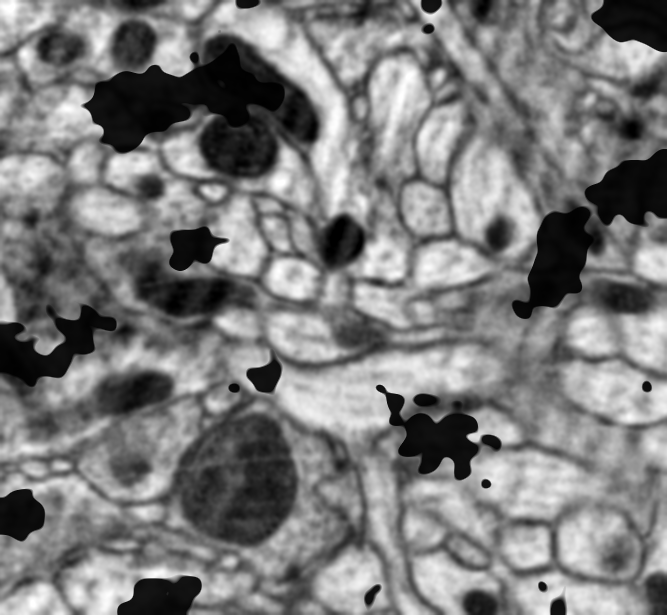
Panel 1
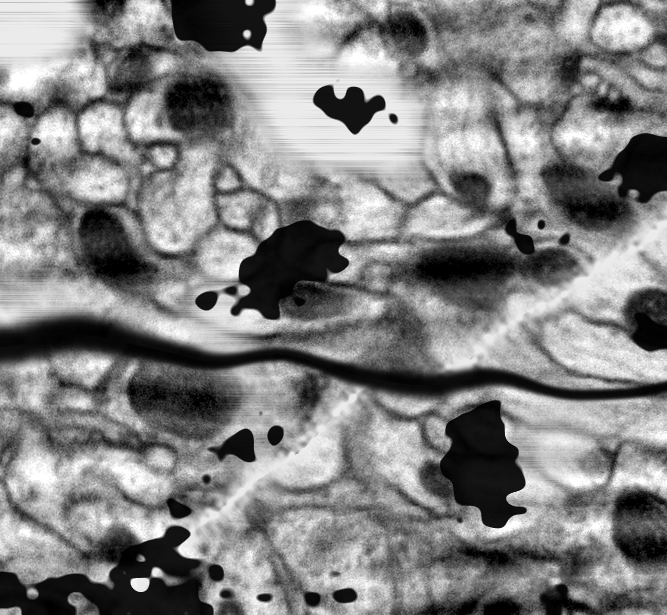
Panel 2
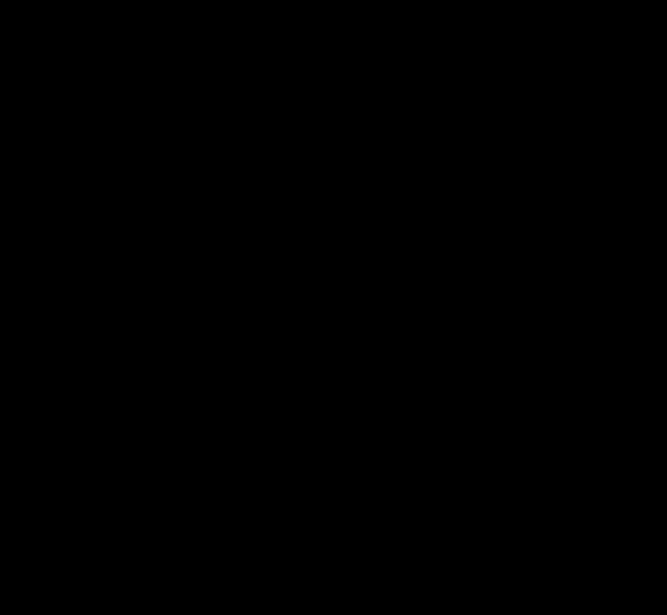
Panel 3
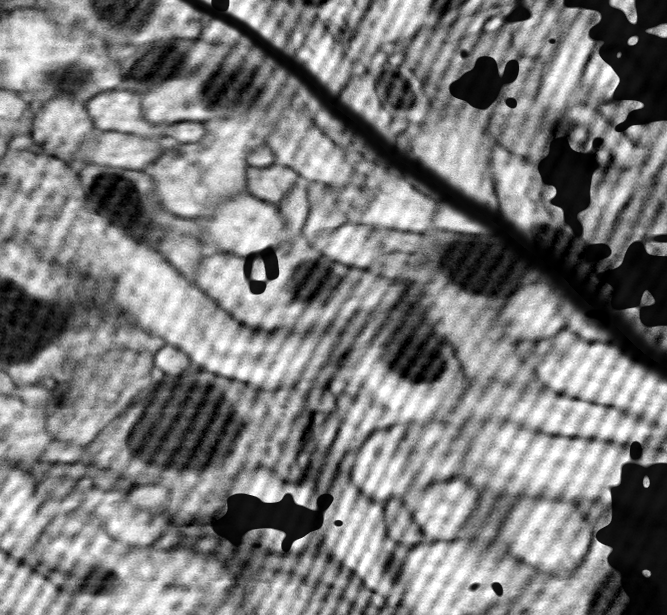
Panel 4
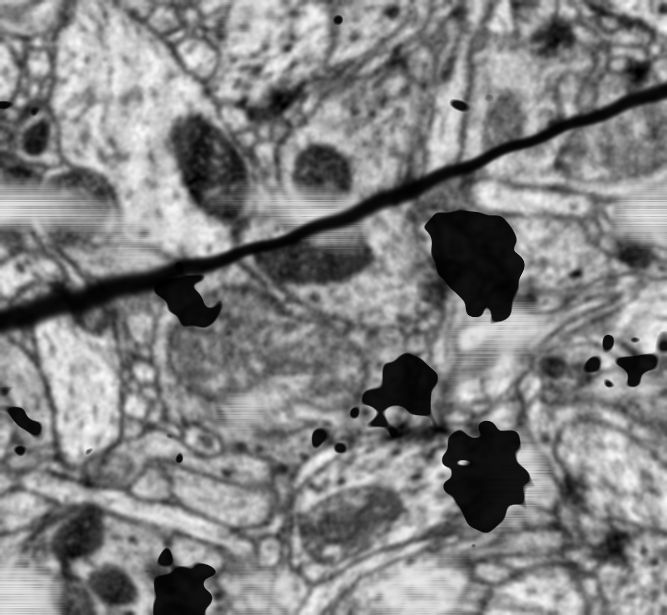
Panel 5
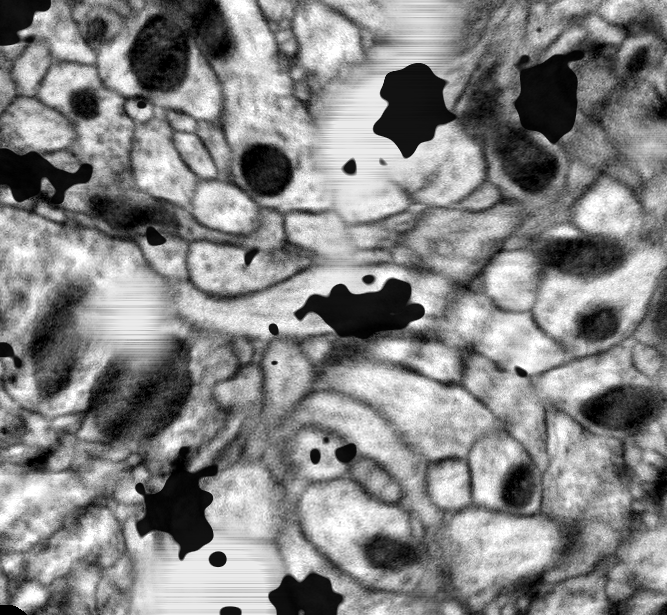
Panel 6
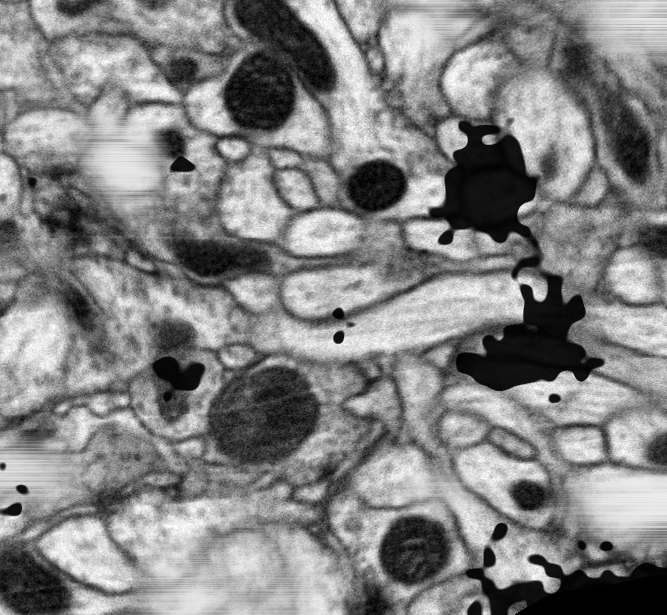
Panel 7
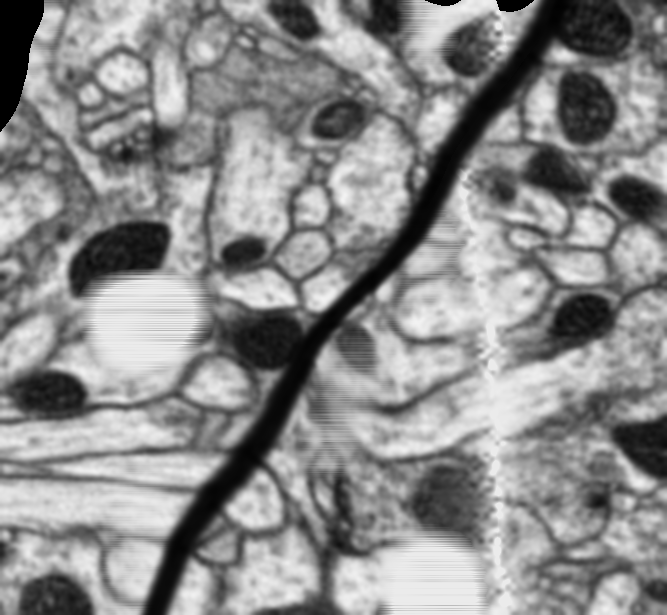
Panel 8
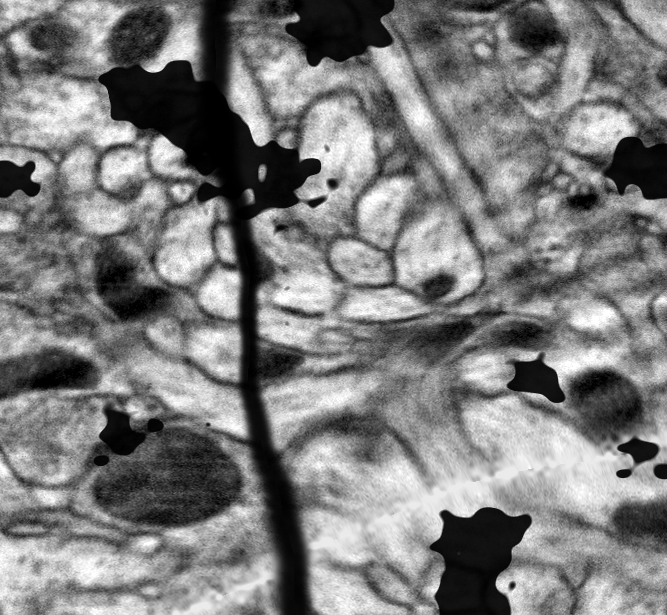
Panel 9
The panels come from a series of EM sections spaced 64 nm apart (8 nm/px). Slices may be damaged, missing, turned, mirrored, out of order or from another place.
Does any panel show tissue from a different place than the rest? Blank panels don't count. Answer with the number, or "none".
5

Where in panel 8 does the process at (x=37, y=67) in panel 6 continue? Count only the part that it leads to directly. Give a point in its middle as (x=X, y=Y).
(x=640, y=258)

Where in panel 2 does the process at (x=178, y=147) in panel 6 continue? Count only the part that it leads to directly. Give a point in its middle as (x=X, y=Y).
(x=239, y=211)

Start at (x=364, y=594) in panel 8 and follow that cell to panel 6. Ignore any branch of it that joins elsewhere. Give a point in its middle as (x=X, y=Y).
(x=245, y=503)

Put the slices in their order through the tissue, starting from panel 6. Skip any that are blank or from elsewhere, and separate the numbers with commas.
6, 7, 1, 9, 2, 4, 8

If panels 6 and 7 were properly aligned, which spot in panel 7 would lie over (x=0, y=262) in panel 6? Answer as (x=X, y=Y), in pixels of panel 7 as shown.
(x=109, y=313)

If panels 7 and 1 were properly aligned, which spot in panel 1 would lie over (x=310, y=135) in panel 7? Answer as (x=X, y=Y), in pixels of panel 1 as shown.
(x=289, y=183)

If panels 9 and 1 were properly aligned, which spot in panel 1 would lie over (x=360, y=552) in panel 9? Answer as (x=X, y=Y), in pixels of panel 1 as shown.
(x=442, y=529)

